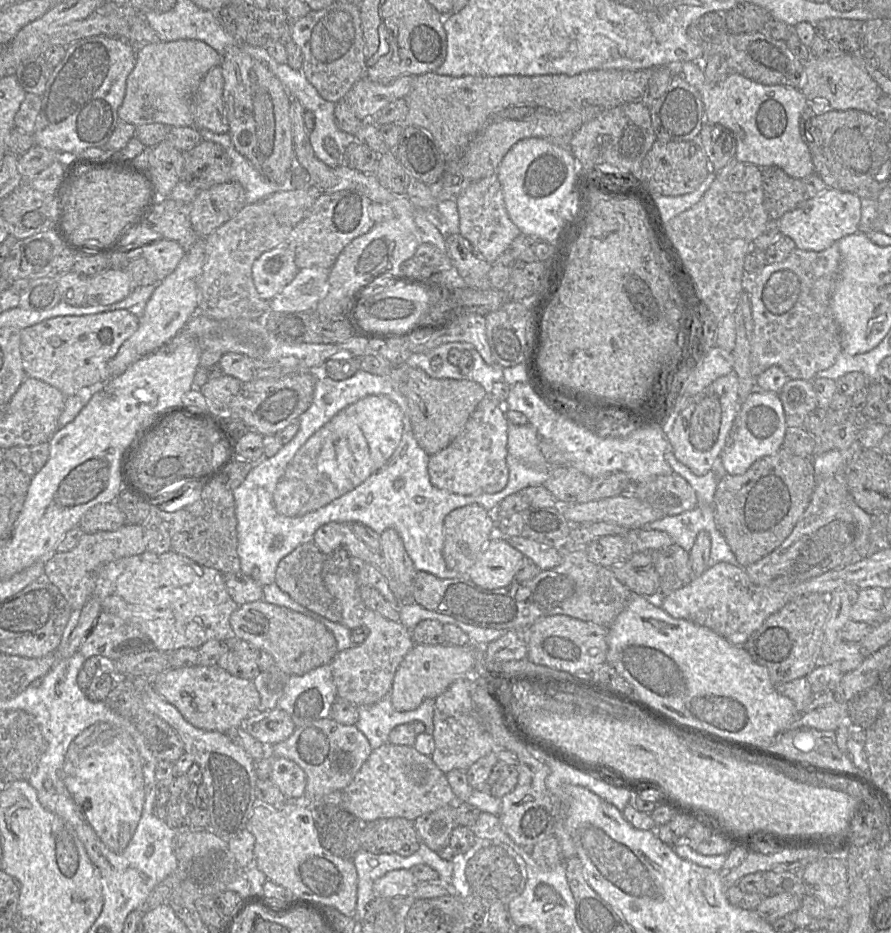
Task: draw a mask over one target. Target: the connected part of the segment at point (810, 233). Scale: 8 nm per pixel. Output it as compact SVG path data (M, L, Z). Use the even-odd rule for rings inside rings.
M826 188L822 193L809 197L794 210L786 212L778 221L781 235L791 238L796 248L821 252L847 235L859 231L861 198L847 191Z

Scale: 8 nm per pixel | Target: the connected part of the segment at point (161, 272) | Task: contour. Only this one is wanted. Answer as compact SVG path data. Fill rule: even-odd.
M161 239L158 243L146 247L142 257L154 270L158 281L162 281L176 269L185 252L186 249L177 242Z

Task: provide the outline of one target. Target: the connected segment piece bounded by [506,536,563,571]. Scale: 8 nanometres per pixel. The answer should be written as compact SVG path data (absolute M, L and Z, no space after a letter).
M524 536L506 538L507 542L524 557L531 559L541 571L550 570L558 566L563 553L558 549L536 542Z

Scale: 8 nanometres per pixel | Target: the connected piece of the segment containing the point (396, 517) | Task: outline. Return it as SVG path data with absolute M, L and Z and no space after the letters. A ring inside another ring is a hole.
M359 370L358 372L356 372L353 376L351 376L348 379L345 380L341 380L341 381L335 381L330 379L329 377L325 376L324 374L321 373L321 371L318 373L318 377L316 379L316 385L315 385L315 390L314 390L314 397L313 397L313 401L310 405L310 407L303 413L300 415L300 417L298 418L298 422L299 422L299 431L297 432L297 434L294 436L294 438L287 444L283 445L282 448L280 449L280 451L278 451L277 454L275 454L274 456L267 458L267 457L263 457L260 461L258 461L255 466L250 470L250 472L247 474L245 480L234 490L232 490L233 492L233 497L234 497L234 501L235 501L235 514L236 514L236 518L237 518L237 537L238 537L238 547L237 547L237 552L240 558L240 565L241 565L241 569L240 569L240 573L244 574L244 575L250 575L253 572L254 567L257 567L259 569L259 580L258 583L260 583L262 586L264 585L270 585L272 583L274 583L275 581L275 574L276 574L276 566L279 562L279 560L286 556L287 554L289 554L290 552L292 552L295 548L297 548L299 545L307 543L307 542L312 542L313 538L314 538L314 534L315 532L323 525L331 523L331 522L337 522L337 523L346 523L346 524L352 524L352 523L361 523L369 528L371 528L372 530L374 530L375 532L377 532L378 534L381 534L384 530L388 529L388 528L392 528L394 530L397 531L397 533L399 534L399 536L401 537L405 550L407 551L409 557L411 558L415 568L417 571L424 571L427 573L430 573L434 576L436 576L437 578L440 579L451 579L451 578L457 578L457 577L464 577L465 575L460 574L456 571L450 570L446 563L445 560L443 558L443 546L444 546L444 521L446 516L453 511L454 509L463 507L465 505L468 504L472 504L472 503L476 503L480 506L482 506L486 511L488 512L492 512L495 513L497 510L498 505L500 504L500 502L507 496L515 494L517 492L519 492L520 490L529 487L529 486L537 486L537 485L543 485L545 483L545 481L551 476L552 474L552 470L555 467L561 467L561 466L552 466L550 465L549 462L547 462L547 460L545 459L545 457L543 456L540 448L539 448L539 444L538 444L538 433L536 431L536 429L534 428L534 426L532 426L530 423L526 424L526 425L514 425L512 423L510 423L508 421L508 441L507 441L507 457L506 457L506 463L507 463L507 467L508 467L508 472L509 472L509 477L508 477L508 482L506 484L506 486L504 487L504 489L502 489L501 491L494 493L494 494L479 494L479 495L460 495L460 494L455 494L455 493L451 493L448 492L446 490L440 489L436 486L434 486L431 481L430 481L430 476L428 473L428 463L429 463L429 459L430 459L430 455L427 454L418 444L414 433L413 433L413 429L412 429L412 425L410 422L410 417L409 417L409 408L407 405L407 401L405 400L405 398L393 387L393 385L391 384L391 382L380 375L375 375L375 374L371 374L368 373L366 371L362 371Z

